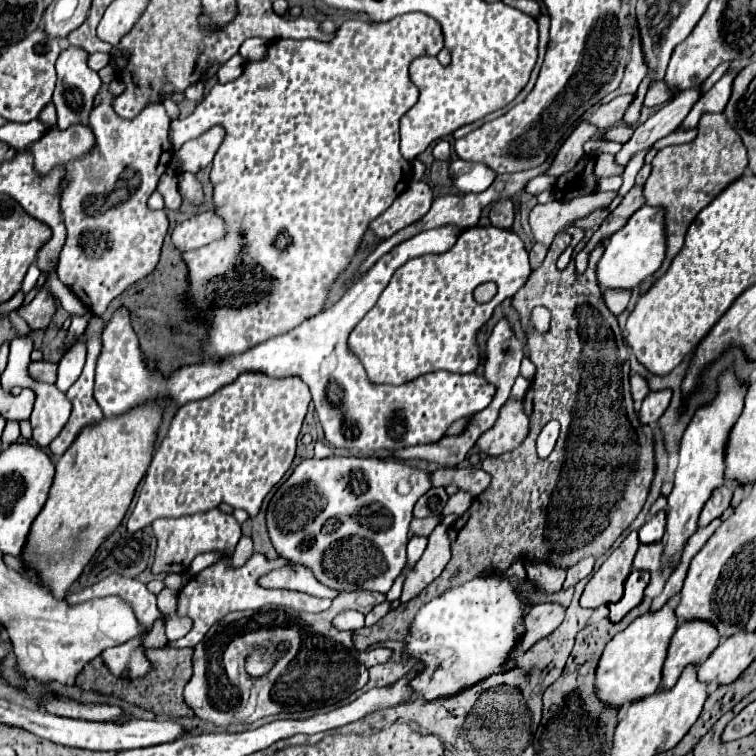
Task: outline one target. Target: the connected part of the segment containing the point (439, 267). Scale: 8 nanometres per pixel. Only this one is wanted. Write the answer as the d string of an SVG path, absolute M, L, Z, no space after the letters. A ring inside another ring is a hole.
M495 226L467 228L461 232L457 244L449 252L419 256L396 270L375 307L365 314L362 322L351 332L349 348L361 360L373 384L407 384L435 370L471 374L481 362L477 332L491 318L495 306L499 306L505 298L511 298L525 284L529 272L529 254L515 232ZM483 282L497 284L495 304L475 302L473 290Z

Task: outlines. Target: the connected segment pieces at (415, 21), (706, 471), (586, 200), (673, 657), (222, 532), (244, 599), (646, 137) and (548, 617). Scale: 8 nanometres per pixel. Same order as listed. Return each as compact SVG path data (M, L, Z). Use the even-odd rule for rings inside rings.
M421 12L401 14L395 16L389 22L375 24L375 22L361 22L361 20L347 20L337 30L337 36L333 42L317 42L317 40L273 40L269 44L267 58L261 62L249 62L245 64L243 74L229 82L229 84L215 84L207 96L203 96L191 116L185 120L171 122L169 138L173 148L183 146L187 140L197 138L201 132L211 128L213 124L221 124L227 134L223 144L219 146L213 170L211 170L211 182L215 186L215 204L217 214L223 216L227 224L227 236L219 242L213 242L209 246L203 246L199 250L185 252L183 258L189 266L189 282L191 282L191 300L195 310L211 322L211 332L207 338L205 354L209 358L225 358L229 354L239 354L249 350L249 346L257 346L257 342L265 342L277 334L285 334L291 328L299 326L303 320L313 318L321 312L323 300L327 298L331 282L335 282L337 274L351 262L355 250L359 248L359 242L369 226L371 220L375 220L379 214L383 214L393 200L407 188L411 180L411 162L407 162L399 152L399 120L401 116L417 102L419 90L409 78L409 64L417 56L437 56L441 50L441 26L431 16L425 16ZM287 232L291 236L291 242L285 250L277 250L273 242L279 234Z
M729 370L719 378L719 394L713 404L699 408L689 422L679 450L679 464L675 470L675 484L667 498L667 528L665 528L665 550L663 550L663 568L675 570L681 562L683 548L687 540L697 530L697 518L705 502L709 500L711 492L725 484L723 468L725 468L725 442L729 430L737 422L743 410L743 398L747 388L739 384L735 374Z
M593 192L587 196L577 196L569 202L553 200L547 204L537 204L529 214L529 226L535 240L549 246L557 232L571 232L573 220L587 216L595 208L607 208L615 196L617 192Z
M683 622L671 638L661 688L669 690L677 684L677 678L685 670L685 666L701 664L719 644L719 634L713 630L709 622Z
M213 508L209 512L197 512L191 516L181 516L181 518L159 518L153 522L153 530L155 530L157 548L151 569L155 574L169 570L183 574L189 568L191 560L201 552L219 550L225 554L233 554L241 538L239 522L233 518L233 514L223 514L219 508Z
M253 554L245 566L233 570L229 564L229 558L221 560L217 566L211 566L209 570L203 570L201 574L195 576L195 580L191 580L189 584L185 584L185 588L179 592L179 608L177 612L181 616L189 616L193 620L193 630L177 640L177 642L169 642L169 648L183 648L183 646L195 646L203 640L203 636L207 634L207 630L221 620L225 614L235 612L235 610L257 610L265 604L277 604L277 606L287 606L299 612L323 612L331 606L329 600L325 598L315 598L309 594L301 594L301 592L289 592L289 590L267 590L261 588L257 584L261 574L267 574L269 570L283 566L287 560L277 558L277 560L267 560L263 554Z
M701 86L679 92L669 104L665 104L657 114L653 114L645 124L635 128L635 134L627 144L623 144L621 152L615 156L617 164L627 164L629 158L639 152L651 148L659 138L677 130L677 126L685 120L685 114L693 108L693 104L701 98Z
M551 602L551 604L537 604L531 606L525 616L525 636L517 642L515 654L527 652L535 642L549 636L565 618L565 606Z

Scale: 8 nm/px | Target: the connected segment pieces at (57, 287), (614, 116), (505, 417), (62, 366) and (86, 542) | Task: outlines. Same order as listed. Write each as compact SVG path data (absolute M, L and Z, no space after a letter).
M49 274L47 280L49 280L49 282L47 282L49 290L55 294L55 298L59 298L61 306L63 306L69 314L85 314L85 312L87 312L87 308L81 304L81 300L79 300L67 286L63 286L63 284L57 280L57 274Z
M625 94L625 96L617 96L615 100L607 102L607 104L601 104L589 118L589 122L593 122L599 130L607 130L611 128L613 124L621 122L623 120L623 114L625 110L629 108L629 104L633 102L635 94Z
M509 400L501 408L501 414L491 430L487 430L479 440L477 446L487 456L501 456L509 450L515 450L529 432L529 418L523 412L523 400Z
M75 344L59 362L59 376L57 376L57 386L61 392L67 392L69 386L79 378L83 364L85 364L85 344Z
M137 406L137 410L129 410L129 414L121 414L121 418L103 418L101 422L93 422L85 426L67 452L57 462L57 474L49 492L49 500L45 502L43 510L35 518L29 540L25 546L23 560L35 568L39 574L39 582L49 588L55 598L65 598L69 586L79 578L83 566L91 560L93 552L103 544L103 540L121 524L137 484L145 476L153 450L157 432L163 418L163 406Z

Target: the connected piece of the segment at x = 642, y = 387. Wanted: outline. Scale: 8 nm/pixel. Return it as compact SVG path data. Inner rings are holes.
M633 374L633 376L631 376L631 380L629 380L629 384L631 384L631 394L633 394L633 402L635 402L635 406L641 406L643 398L649 394L647 382L645 382L641 376Z

